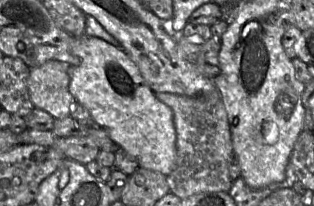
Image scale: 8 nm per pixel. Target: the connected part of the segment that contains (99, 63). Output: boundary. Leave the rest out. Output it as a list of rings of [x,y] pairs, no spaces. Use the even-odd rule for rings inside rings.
[[[85,34],[74,41],[74,53],[81,58],[81,62],[77,66],[70,65],[68,74],[70,76],[69,91],[76,102],[84,106],[94,122],[137,160],[139,167],[160,172],[165,176],[169,175],[175,168],[177,158],[176,130],[171,108],[157,99],[137,65],[122,47]]]

